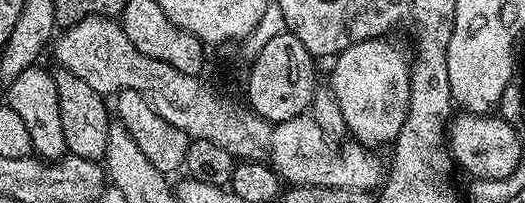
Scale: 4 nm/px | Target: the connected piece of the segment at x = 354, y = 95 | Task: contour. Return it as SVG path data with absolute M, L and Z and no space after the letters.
M376 39L350 45L348 49L334 58L333 64L335 66L331 69L329 88L336 95L337 103L341 107L341 113L347 117L357 115L357 134L355 134L355 137L359 144L364 147L390 146L401 131L409 111L411 66L408 58L405 59L399 54L398 47L390 45L389 42L390 40L387 39Z

